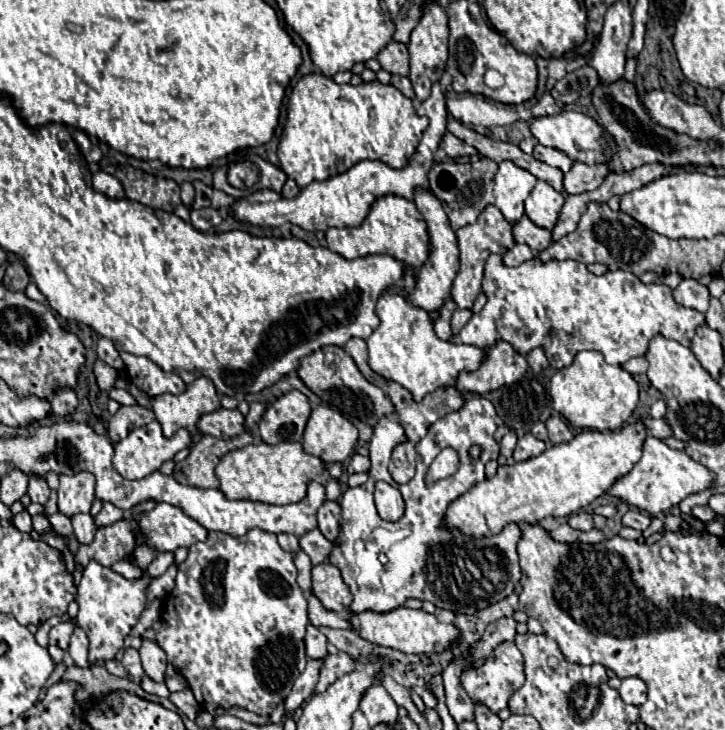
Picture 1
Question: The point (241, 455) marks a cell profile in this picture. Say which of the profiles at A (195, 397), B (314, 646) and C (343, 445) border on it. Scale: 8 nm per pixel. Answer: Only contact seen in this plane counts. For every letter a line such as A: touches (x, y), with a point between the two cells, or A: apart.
A: apart
B: apart
C: touches (313, 454)

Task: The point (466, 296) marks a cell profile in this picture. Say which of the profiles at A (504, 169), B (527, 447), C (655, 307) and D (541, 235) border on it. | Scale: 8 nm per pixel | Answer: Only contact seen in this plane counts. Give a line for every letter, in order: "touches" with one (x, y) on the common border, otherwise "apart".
A: touches (501, 213)
B: apart
C: touches (484, 266)
D: touches (512, 234)

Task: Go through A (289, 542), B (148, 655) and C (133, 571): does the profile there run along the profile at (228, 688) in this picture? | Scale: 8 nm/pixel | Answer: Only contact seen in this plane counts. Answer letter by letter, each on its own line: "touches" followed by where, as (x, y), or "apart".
A: touches (281, 547)
B: touches (159, 646)
C: apart

